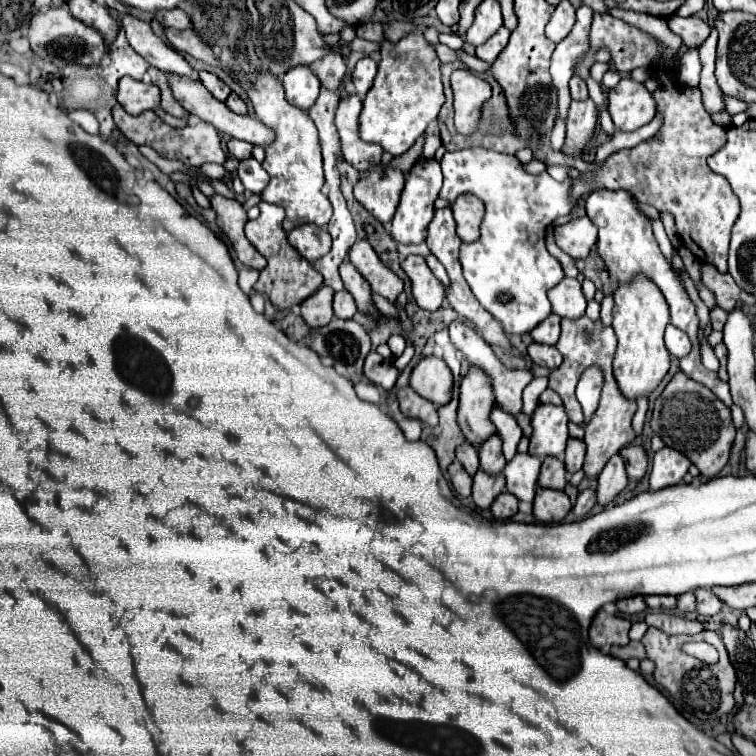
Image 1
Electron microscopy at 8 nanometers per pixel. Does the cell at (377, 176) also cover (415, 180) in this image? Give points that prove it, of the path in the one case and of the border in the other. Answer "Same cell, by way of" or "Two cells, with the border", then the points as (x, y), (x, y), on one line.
Two cells, with the border (388, 227), (388, 225), (391, 224), (394, 215), (396, 214), (396, 209), (398, 208), (400, 197), (405, 187), (405, 174)

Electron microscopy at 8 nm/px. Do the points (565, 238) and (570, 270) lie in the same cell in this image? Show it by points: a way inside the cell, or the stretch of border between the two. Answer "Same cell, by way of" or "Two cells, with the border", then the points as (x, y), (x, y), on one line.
Two cells, with the border (553, 227), (556, 245), (578, 261)

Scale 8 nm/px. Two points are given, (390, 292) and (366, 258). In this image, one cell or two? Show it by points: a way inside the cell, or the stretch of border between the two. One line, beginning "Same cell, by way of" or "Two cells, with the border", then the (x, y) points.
Same cell, by way of (382, 274)

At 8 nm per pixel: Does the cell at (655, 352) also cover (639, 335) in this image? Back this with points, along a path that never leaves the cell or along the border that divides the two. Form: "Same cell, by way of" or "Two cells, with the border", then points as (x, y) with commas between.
Same cell, by way of (648, 361)

